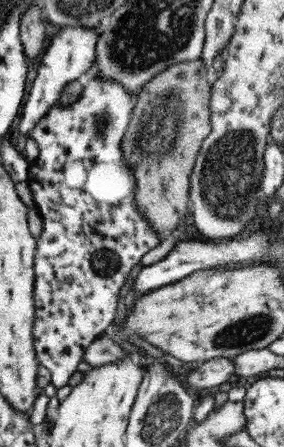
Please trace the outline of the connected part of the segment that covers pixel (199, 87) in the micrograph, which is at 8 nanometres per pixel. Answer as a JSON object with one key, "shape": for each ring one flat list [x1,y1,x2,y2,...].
{"shape":[[198,59,176,62,141,87,123,136,121,154,135,177,135,204,151,223,159,241,185,219,190,210,189,175,202,140,210,131,207,67]]}

